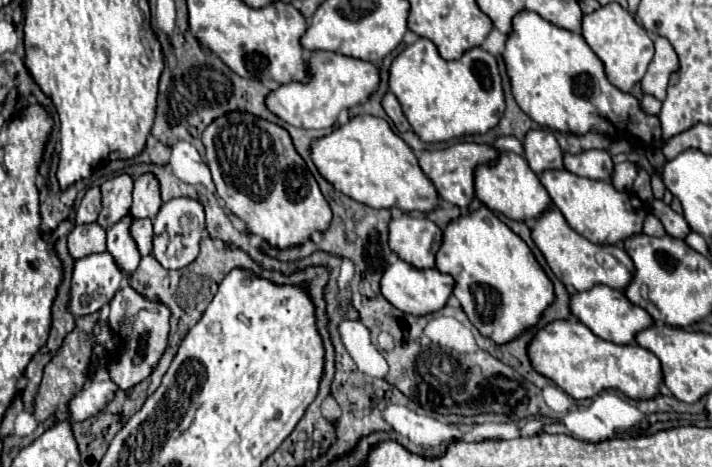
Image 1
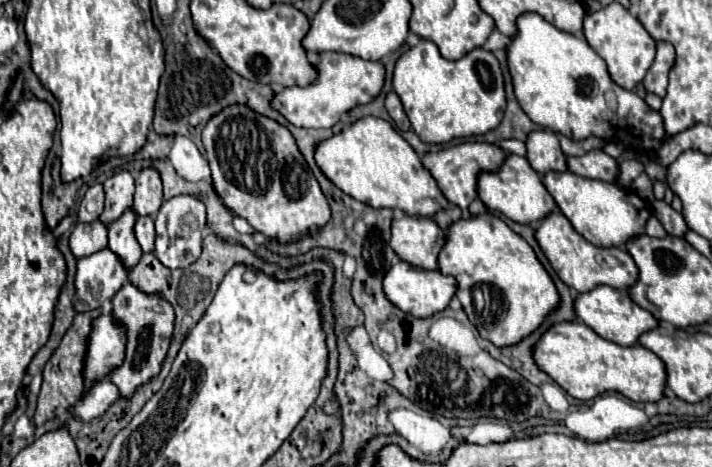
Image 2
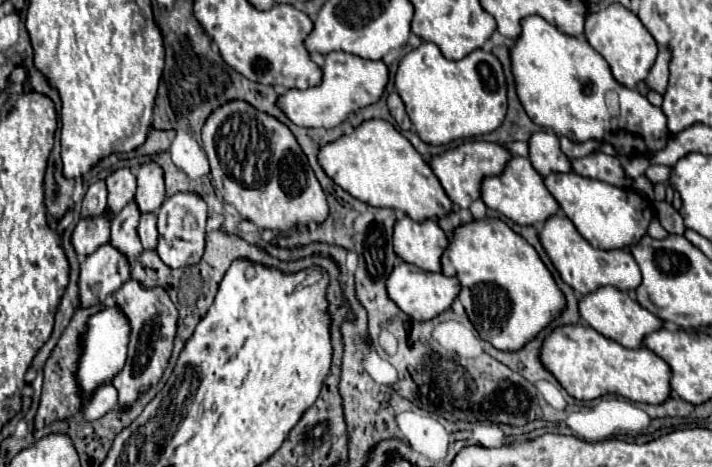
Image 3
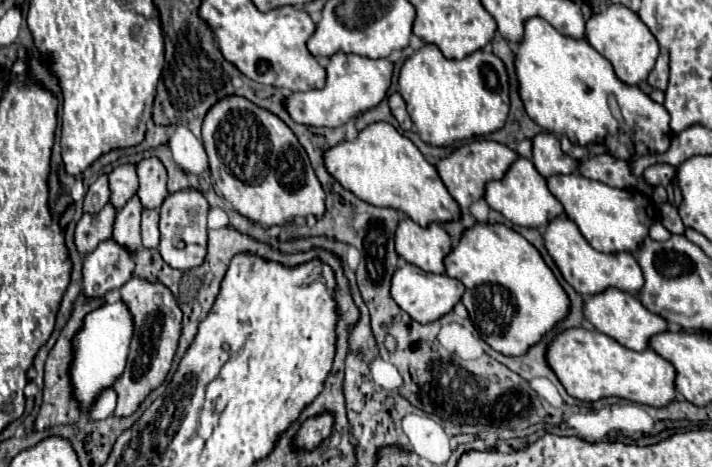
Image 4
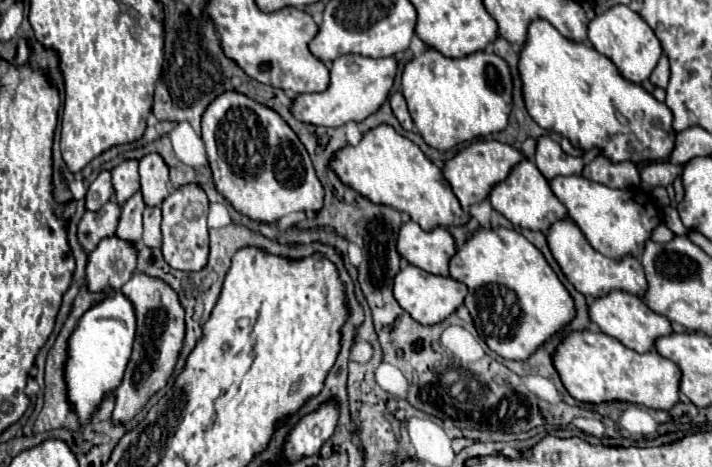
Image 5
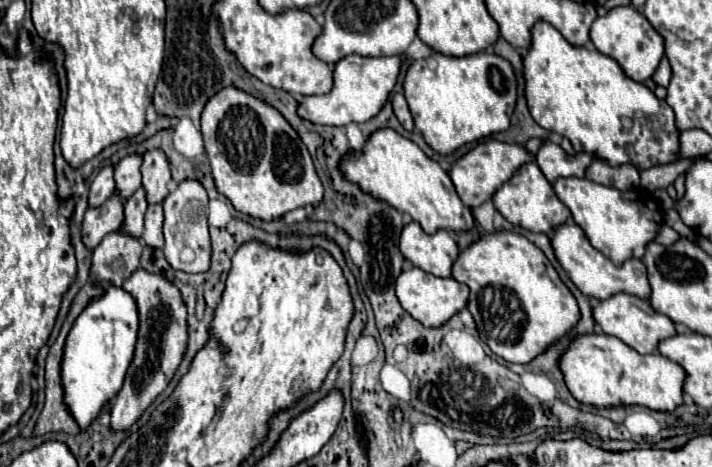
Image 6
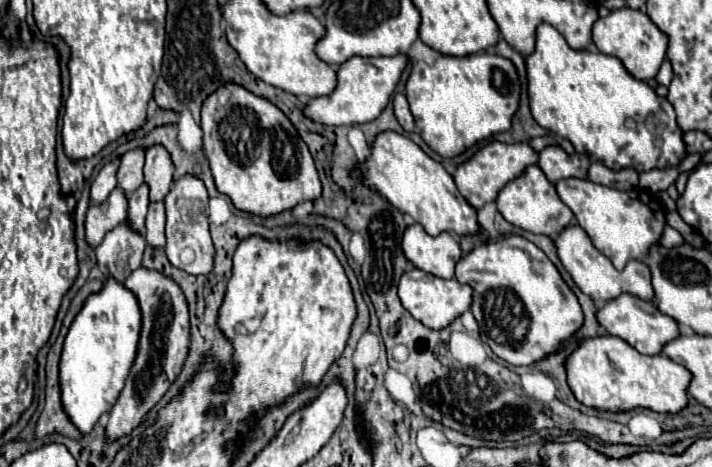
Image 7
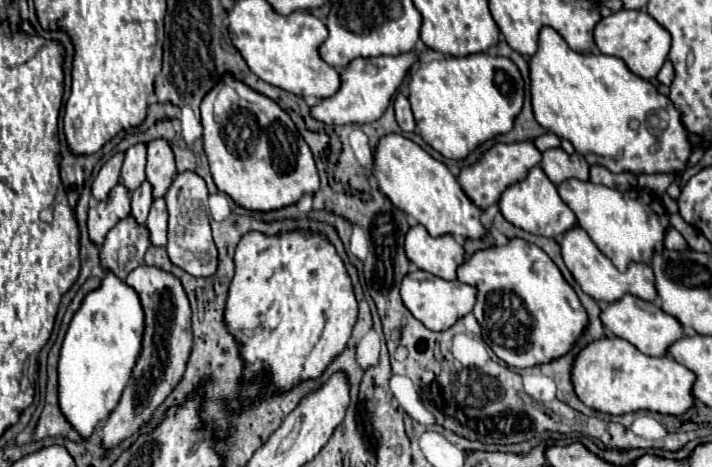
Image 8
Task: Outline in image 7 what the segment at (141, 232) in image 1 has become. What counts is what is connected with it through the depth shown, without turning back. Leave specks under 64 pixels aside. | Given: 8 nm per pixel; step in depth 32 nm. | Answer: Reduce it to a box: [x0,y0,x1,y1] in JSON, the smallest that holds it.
[144,202,166,248]

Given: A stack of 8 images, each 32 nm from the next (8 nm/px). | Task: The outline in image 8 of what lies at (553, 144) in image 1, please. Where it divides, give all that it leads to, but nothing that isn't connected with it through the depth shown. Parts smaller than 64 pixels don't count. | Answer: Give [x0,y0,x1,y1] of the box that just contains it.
[540,148,590,184]

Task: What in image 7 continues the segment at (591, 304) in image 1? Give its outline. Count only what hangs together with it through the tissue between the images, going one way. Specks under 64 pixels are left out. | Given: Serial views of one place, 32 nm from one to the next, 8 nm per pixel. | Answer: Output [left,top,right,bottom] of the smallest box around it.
[596,294,678,354]

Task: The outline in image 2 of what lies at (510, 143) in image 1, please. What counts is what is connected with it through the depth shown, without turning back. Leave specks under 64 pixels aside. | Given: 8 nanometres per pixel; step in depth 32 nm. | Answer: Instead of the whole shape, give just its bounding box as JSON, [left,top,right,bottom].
[499,139,526,156]

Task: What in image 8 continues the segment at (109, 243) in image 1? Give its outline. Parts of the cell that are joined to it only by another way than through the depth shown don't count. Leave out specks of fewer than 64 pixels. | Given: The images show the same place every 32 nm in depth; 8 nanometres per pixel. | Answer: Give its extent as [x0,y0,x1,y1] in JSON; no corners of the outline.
[130,182,152,226]

